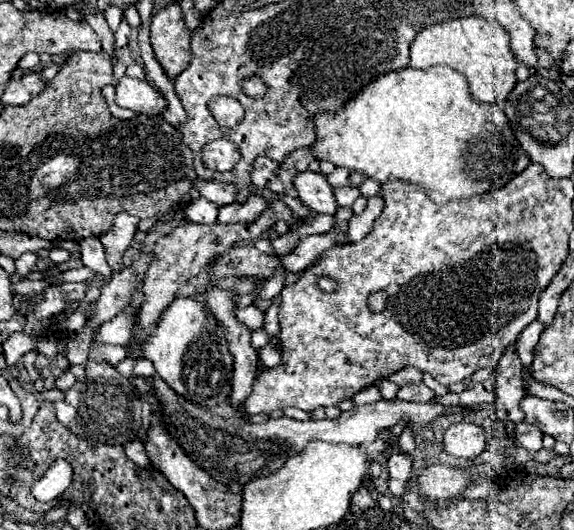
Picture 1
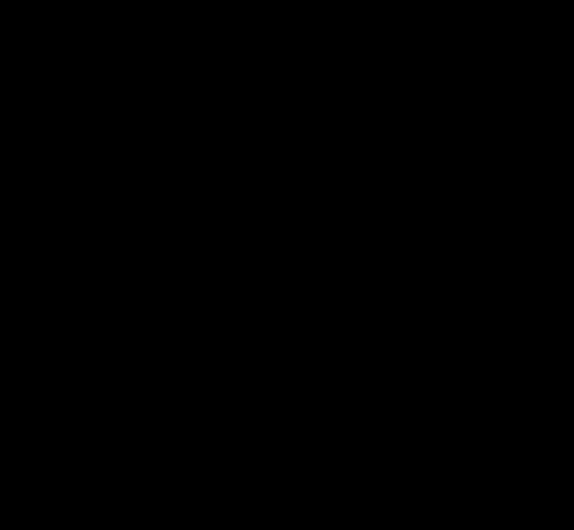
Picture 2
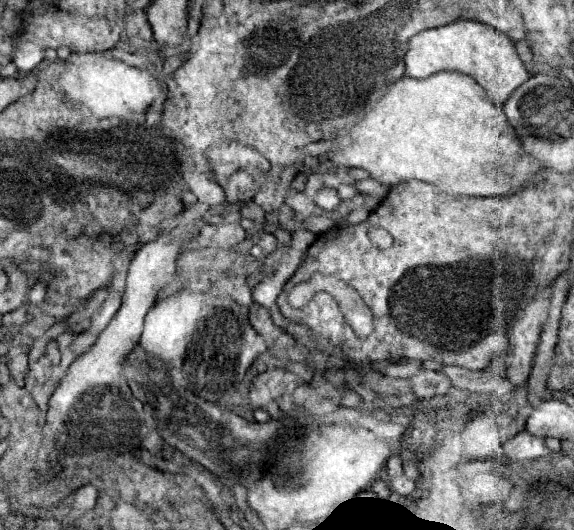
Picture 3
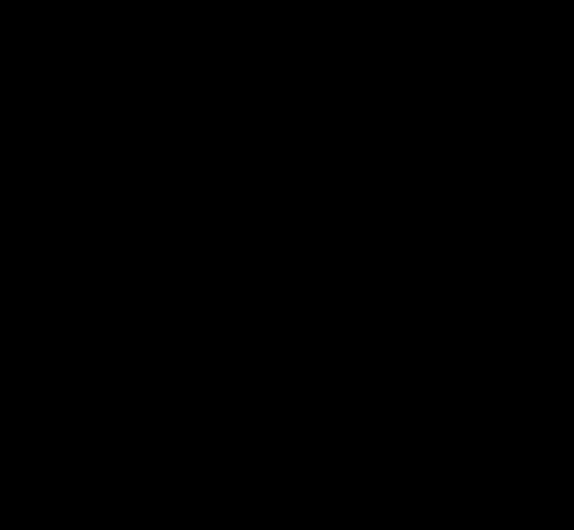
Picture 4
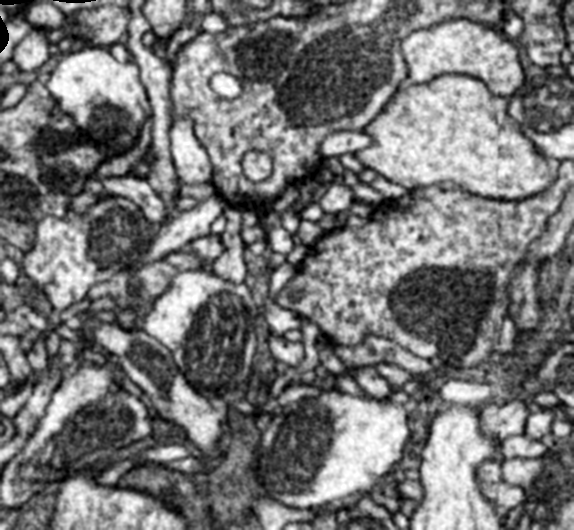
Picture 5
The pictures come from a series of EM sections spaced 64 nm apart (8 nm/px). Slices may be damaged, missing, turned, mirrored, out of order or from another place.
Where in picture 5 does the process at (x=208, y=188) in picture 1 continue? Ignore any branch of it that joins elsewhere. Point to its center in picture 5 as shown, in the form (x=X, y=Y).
(x=190, y=158)

